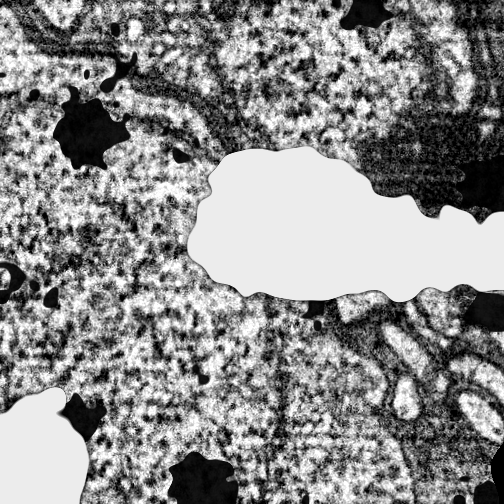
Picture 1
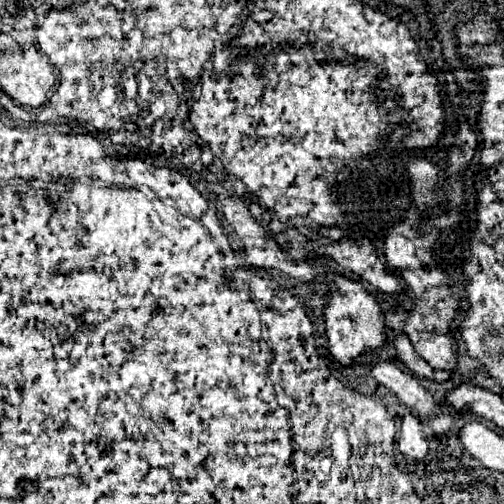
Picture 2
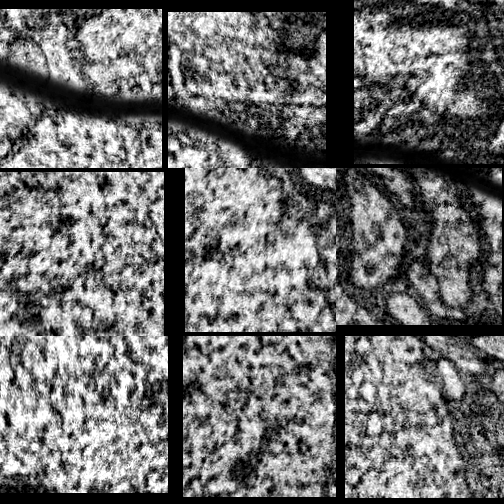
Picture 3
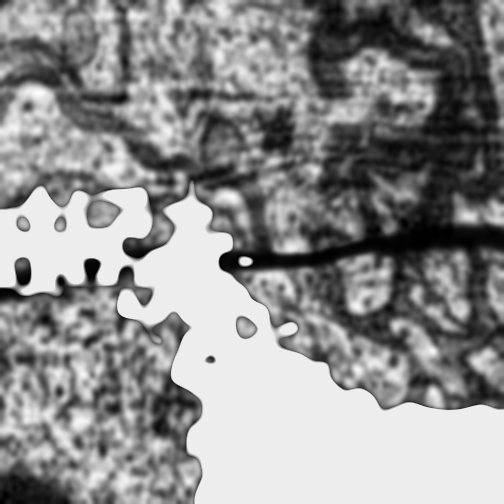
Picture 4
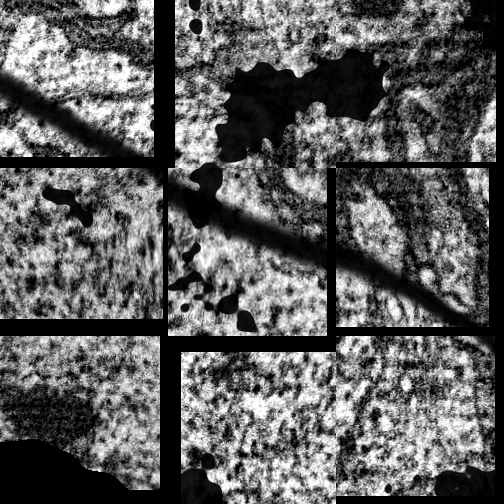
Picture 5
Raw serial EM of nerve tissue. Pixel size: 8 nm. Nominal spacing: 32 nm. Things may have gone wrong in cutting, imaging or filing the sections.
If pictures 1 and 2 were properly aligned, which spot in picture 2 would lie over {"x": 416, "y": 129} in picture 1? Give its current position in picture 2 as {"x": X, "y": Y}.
{"x": 396, "y": 170}

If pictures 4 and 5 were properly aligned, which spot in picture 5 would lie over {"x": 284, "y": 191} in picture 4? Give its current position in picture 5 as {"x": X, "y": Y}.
{"x": 325, "y": 126}

